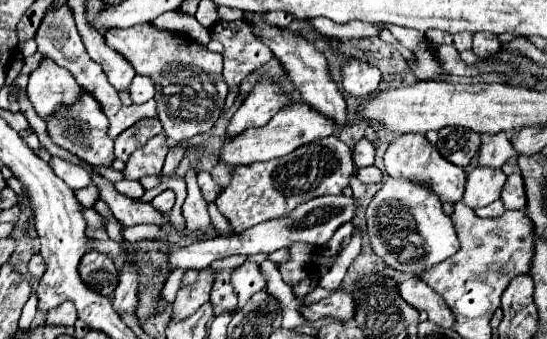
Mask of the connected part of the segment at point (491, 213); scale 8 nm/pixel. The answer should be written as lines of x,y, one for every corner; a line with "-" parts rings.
493,201
487,207
479,207
479,211
475,211
479,217
499,217
505,211
505,205
501,201

